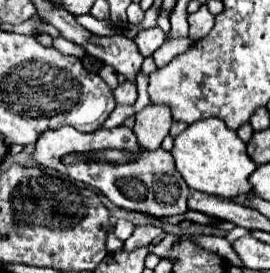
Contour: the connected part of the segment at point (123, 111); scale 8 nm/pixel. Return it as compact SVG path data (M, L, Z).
M117 105L113 111L111 111L111 115L107 117L107 121L103 123L103 127L105 129L109 129L109 127L117 127L125 117L129 117L129 115L135 115L135 111L133 111L133 107L123 107L123 105Z

